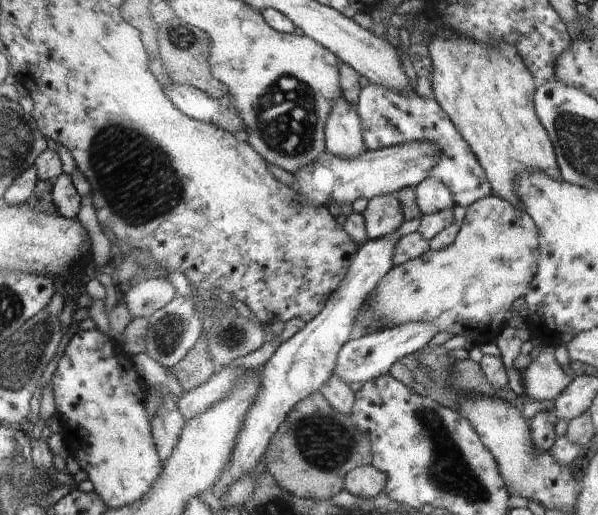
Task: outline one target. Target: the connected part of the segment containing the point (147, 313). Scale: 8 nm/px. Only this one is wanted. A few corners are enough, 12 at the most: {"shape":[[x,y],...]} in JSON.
{"shape":[[165,277],[121,294],[132,318],[149,318],[177,295]]}

